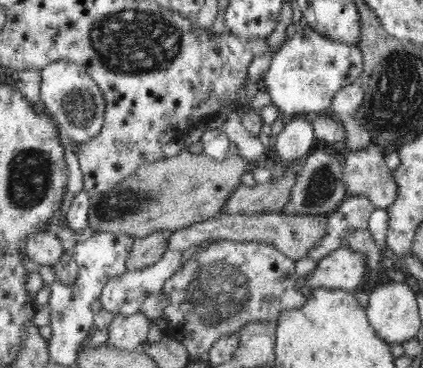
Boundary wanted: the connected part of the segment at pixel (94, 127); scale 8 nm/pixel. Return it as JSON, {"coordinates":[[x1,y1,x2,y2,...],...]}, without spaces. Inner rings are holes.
{"coordinates":[[61,60,46,65,41,71,40,101,49,115,58,123,58,129,67,135,72,145,81,145,101,131,106,101,100,87,79,64]]}

